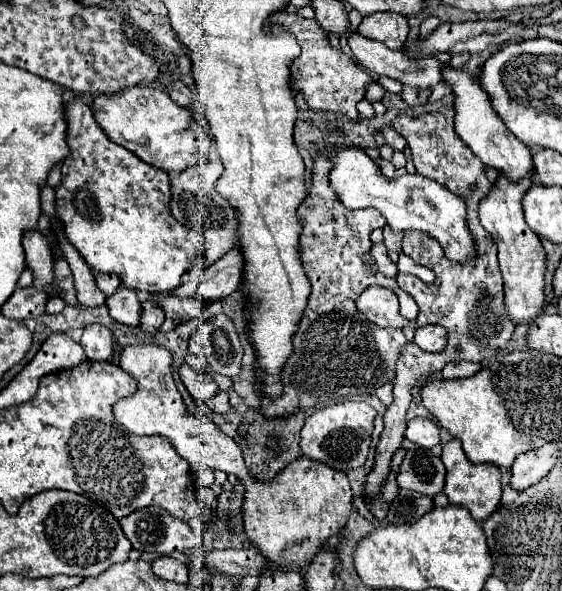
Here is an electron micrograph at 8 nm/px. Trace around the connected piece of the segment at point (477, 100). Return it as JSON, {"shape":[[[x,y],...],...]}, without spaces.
{"shape":[[[444,66],[442,78],[450,84],[452,92],[456,94],[456,102],[454,102],[456,134],[470,146],[470,150],[486,166],[492,166],[500,176],[504,176],[510,182],[520,182],[520,180],[532,176],[534,166],[532,166],[530,148],[526,144],[518,142],[518,138],[514,138],[514,134],[510,134],[510,130],[506,130],[504,122],[498,118],[498,114],[494,114],[490,100],[488,100],[486,92],[480,88],[478,80],[472,80],[466,72],[454,70],[450,66]]]}

